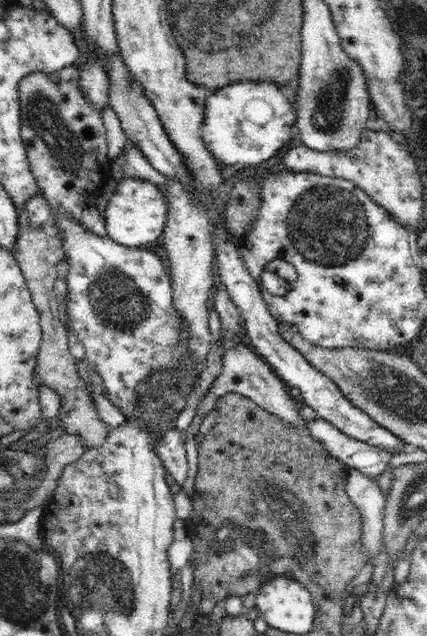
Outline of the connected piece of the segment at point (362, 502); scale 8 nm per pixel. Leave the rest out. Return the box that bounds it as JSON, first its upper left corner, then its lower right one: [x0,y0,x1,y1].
[346,467,386,563]

